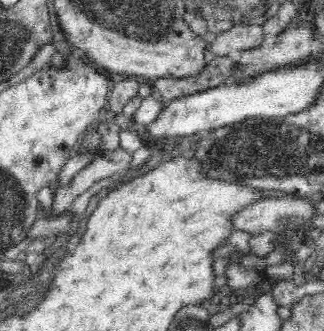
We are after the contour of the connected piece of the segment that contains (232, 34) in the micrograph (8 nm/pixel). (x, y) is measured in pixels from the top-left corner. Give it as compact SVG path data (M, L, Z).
M233 25L233 28L207 39L206 51L212 56L233 56L240 50L256 47L262 41L262 25Z

